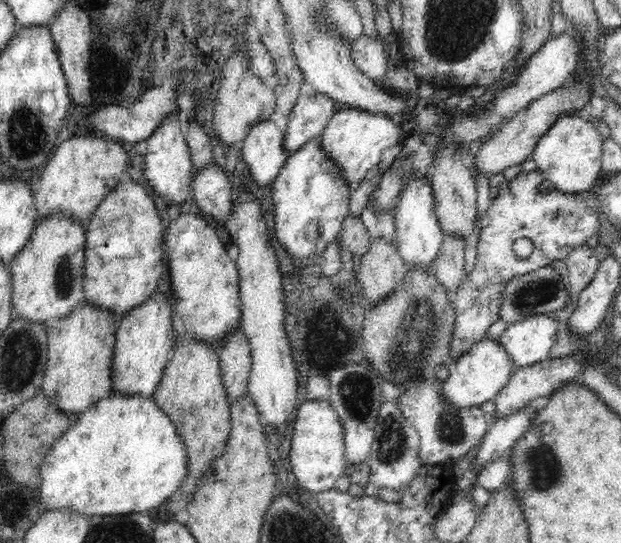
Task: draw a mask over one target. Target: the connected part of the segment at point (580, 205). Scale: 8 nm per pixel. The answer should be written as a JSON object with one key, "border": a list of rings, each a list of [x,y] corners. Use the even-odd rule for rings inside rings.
{"border":[[[538,168],[527,173],[521,171],[500,186],[495,199],[482,215],[474,269],[464,275],[451,301],[455,325],[450,343],[450,362],[458,361],[472,344],[485,337],[490,325],[499,320],[501,293],[511,277],[535,272],[550,266],[554,260],[564,260],[574,246],[585,244],[588,237],[598,235],[601,227],[599,203],[593,192],[544,190],[541,189],[544,179],[544,172]],[[520,237],[527,237],[533,243],[532,253],[524,259],[512,250],[512,244]]]}

